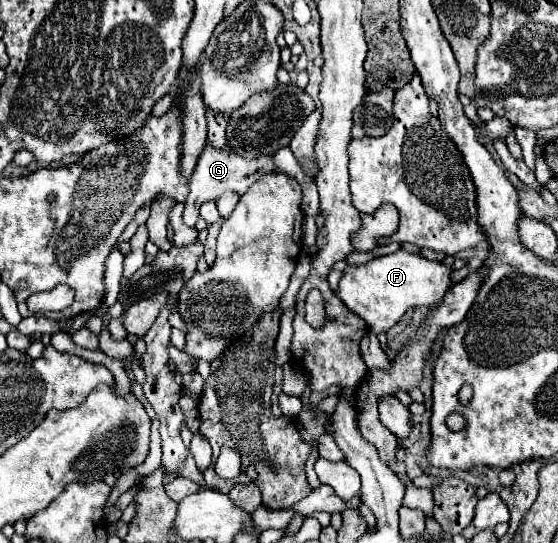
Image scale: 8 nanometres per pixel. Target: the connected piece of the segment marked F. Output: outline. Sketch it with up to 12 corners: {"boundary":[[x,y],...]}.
{"boundary":[[397,250],[347,268],[337,296],[375,334],[439,304],[453,268]]}

